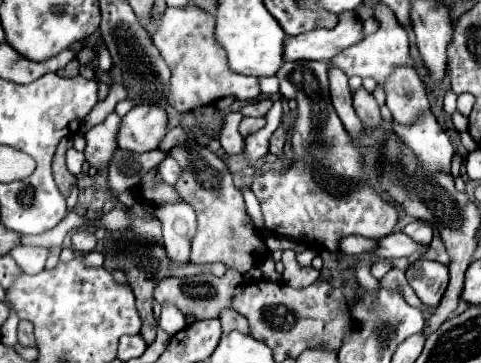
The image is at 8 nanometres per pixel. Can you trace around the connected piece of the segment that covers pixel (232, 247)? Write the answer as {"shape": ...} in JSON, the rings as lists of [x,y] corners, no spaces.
{"shape":[[[185,128],[187,140],[169,150],[169,156],[177,160],[181,166],[181,178],[175,184],[179,196],[189,202],[197,214],[197,234],[193,238],[191,262],[195,264],[211,264],[221,262],[227,268],[245,274],[251,268],[259,266],[267,256],[265,240],[251,226],[251,218],[245,210],[243,194],[235,188],[231,172],[227,164],[207,146],[203,144],[191,128]]]}

